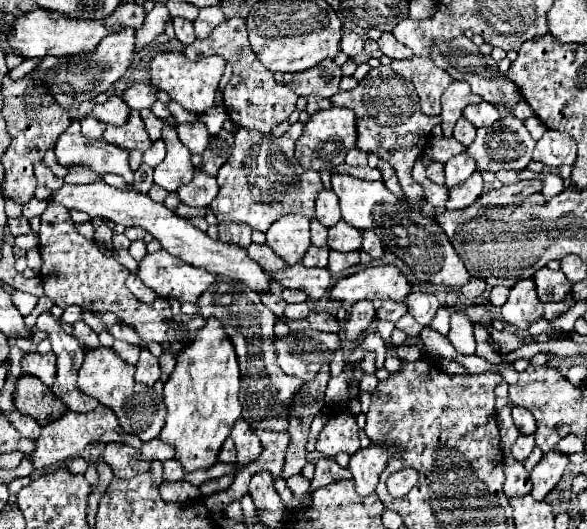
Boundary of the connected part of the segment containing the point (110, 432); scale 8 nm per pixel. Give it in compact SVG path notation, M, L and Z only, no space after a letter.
M98 405L94 411L82 415L82 413L72 413L72 411L66 411L60 419L56 419L54 423L50 425L44 425L40 429L40 437L36 439L36 447L34 451L28 455L28 459L32 461L32 467L36 471L48 467L48 465L54 465L54 463L62 463L66 461L68 457L74 457L76 453L80 453L89 444L101 442L101 443L124 443L124 445L130 445L130 447L136 447L140 449L142 447L142 441L134 435L126 435L122 433L120 425L118 425L118 419L114 417L114 413L110 409L106 409L104 405Z

